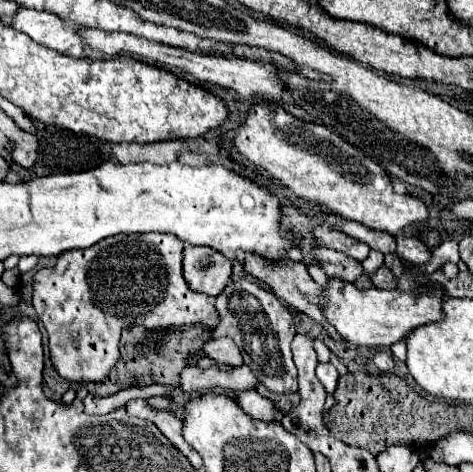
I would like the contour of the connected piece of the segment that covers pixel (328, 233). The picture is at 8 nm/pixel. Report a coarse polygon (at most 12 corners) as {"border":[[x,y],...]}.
{"border":[[318,225],[314,237],[322,247],[364,261],[364,243],[342,231]]}

